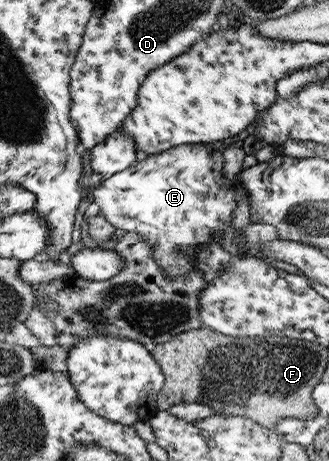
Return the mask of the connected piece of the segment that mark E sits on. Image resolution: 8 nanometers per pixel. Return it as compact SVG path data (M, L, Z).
M187 144L182 146L176 146L170 150L163 151L162 153L149 155L146 159L136 162L131 165L128 169L124 171L115 173L111 176L102 176L101 182L98 182L93 188L90 189L90 199L95 203L95 209L92 212L101 213L102 217L109 221L116 229L123 229L126 232L137 233L146 239L148 243L151 243L151 250L155 251L155 259L158 260L159 267L163 268L163 271L167 272L169 277L177 277L177 275L185 275L191 270L191 264L193 258L195 258L196 251L199 250L201 245L204 243L212 243L212 241L217 241L219 237L223 237L224 233L228 227L233 225L233 213L236 207L236 195L234 195L234 190L228 191L226 189L226 184L218 185L218 179L222 177L222 153L220 150L215 148L209 148L205 144Z

